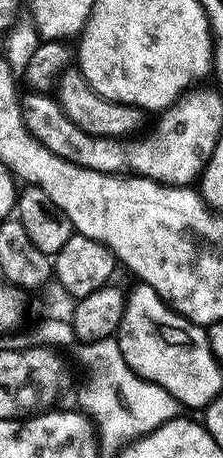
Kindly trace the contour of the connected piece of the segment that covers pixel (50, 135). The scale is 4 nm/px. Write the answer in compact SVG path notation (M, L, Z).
M33 89L27 90L27 92L27 95L25 92L21 96L24 125L32 133L32 137L36 137L36 141L40 141L40 145L52 149L52 153L56 153L56 157L64 157L64 161L72 161L81 167L107 173L119 170L118 160L122 157L122 146L124 146L121 140L94 138L94 136L84 133L84 129L77 127L64 113L64 109L53 94Z

